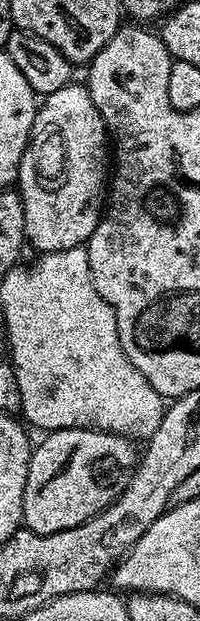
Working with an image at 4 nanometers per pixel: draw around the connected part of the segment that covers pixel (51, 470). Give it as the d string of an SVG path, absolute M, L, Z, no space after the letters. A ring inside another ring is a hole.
M76 428L74 430L53 430L46 435L47 438L43 443L36 445L31 451L31 459L29 460L29 476L25 480L25 496L23 497L23 526L28 530L37 532L38 534L52 534L53 532L65 532L69 528L77 528L81 524L85 524L93 516L97 516L105 508L109 508L109 504L113 504L125 492L125 488L129 484L129 480L133 476L137 465L137 450L134 450L132 439L122 434L113 434L106 430L97 430L94 428Z

